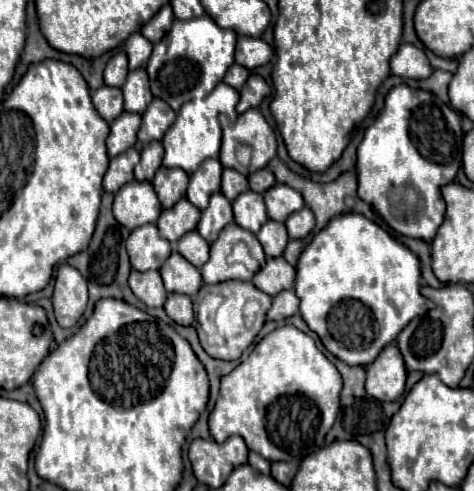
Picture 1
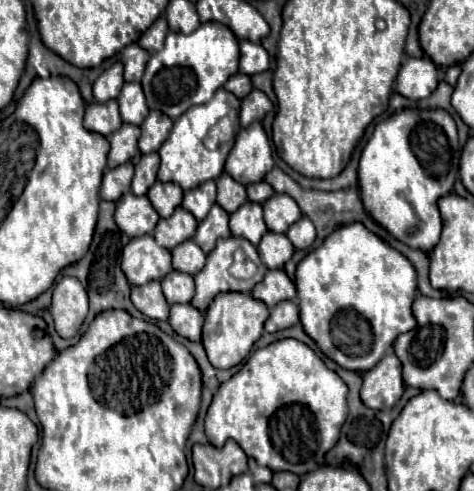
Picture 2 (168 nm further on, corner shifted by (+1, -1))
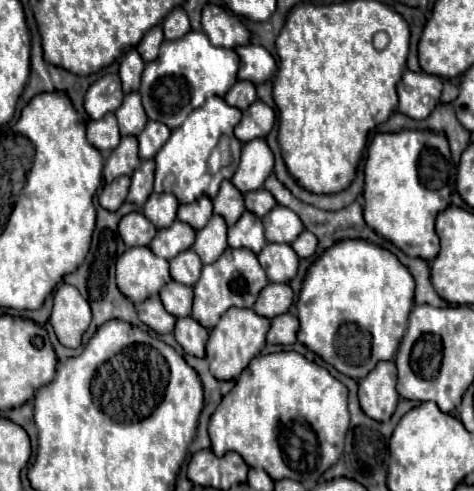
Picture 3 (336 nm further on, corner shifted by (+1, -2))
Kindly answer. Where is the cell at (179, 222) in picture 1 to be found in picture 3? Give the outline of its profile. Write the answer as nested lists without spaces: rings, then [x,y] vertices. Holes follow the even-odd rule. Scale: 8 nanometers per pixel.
[[[175,220],[175,224],[171,228],[163,228],[163,230],[157,230],[157,236],[153,238],[151,242],[151,250],[165,258],[165,260],[171,260],[175,258],[179,252],[185,252],[191,248],[195,240],[195,230],[189,226],[189,224],[183,224],[179,220]]]

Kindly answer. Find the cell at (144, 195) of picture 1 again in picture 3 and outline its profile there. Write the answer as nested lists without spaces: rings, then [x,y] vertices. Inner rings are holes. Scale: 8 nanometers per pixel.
[[[137,212],[123,216],[119,222],[119,234],[127,248],[149,246],[155,232],[157,232],[157,228],[143,214],[137,214]]]

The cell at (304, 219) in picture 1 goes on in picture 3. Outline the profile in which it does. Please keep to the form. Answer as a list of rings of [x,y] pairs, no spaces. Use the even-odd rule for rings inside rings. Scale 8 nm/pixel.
[[[301,232],[299,234],[299,238],[291,244],[291,248],[297,252],[297,256],[299,258],[311,258],[313,254],[315,254],[315,250],[317,250],[317,240],[315,240],[315,236],[311,236],[311,232]]]

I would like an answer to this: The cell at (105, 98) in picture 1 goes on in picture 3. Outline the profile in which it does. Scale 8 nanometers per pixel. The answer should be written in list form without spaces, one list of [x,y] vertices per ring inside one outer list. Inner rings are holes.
[[[107,114],[103,116],[103,120],[91,120],[87,124],[87,140],[91,146],[95,146],[103,154],[115,150],[121,140],[115,114]]]

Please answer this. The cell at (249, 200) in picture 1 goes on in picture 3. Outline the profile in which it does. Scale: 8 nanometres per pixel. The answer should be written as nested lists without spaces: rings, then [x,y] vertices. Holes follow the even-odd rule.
[[[245,212],[239,218],[239,222],[229,228],[227,240],[229,240],[231,248],[247,248],[247,250],[259,254],[263,250],[263,246],[267,244],[265,236],[263,236],[261,218],[257,218],[251,212]]]

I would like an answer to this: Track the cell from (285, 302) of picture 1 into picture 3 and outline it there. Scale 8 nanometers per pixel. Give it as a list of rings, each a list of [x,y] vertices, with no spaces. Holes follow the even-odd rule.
[[[287,312],[283,316],[275,316],[275,320],[271,320],[271,330],[267,334],[267,342],[269,344],[295,344],[297,330],[299,330],[299,322],[293,314]]]

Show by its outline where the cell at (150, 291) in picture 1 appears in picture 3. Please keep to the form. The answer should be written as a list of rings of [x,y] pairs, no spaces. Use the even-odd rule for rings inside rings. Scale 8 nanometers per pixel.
[[[151,296],[143,304],[135,306],[139,320],[157,334],[169,334],[175,328],[175,316],[171,316],[163,304],[159,304],[159,296]]]

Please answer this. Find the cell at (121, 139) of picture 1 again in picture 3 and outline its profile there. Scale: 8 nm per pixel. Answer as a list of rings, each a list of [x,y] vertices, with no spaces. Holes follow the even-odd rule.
[[[125,136],[121,138],[119,146],[107,156],[103,166],[103,178],[105,182],[113,182],[117,176],[131,176],[135,168],[139,168],[139,154],[137,154],[137,138]]]

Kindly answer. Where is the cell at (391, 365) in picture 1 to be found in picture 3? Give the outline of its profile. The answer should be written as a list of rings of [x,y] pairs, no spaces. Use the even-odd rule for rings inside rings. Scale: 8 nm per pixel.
[[[379,362],[375,370],[359,380],[359,402],[369,418],[377,422],[387,422],[393,416],[399,400],[395,380],[397,372],[393,362]]]

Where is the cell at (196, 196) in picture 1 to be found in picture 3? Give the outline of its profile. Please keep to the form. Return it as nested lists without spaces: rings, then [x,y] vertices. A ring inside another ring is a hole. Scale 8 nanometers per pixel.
[[[199,198],[193,204],[181,204],[177,220],[189,224],[193,230],[201,230],[213,216],[213,204],[209,198]]]

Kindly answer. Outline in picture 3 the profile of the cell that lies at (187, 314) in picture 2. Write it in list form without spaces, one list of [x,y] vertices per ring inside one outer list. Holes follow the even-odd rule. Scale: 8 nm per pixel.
[[[193,318],[177,320],[173,334],[175,334],[175,340],[181,344],[181,348],[187,354],[197,356],[197,358],[205,356],[205,344],[209,340],[209,332],[197,320]]]

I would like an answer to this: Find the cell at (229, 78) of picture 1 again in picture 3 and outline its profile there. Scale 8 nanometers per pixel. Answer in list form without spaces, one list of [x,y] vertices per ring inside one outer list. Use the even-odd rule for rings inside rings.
[[[239,80],[239,82],[231,88],[231,92],[227,92],[227,96],[225,96],[225,102],[227,102],[229,106],[239,108],[239,110],[249,108],[255,100],[257,100],[255,86],[253,86],[251,82],[243,82],[243,80]]]

